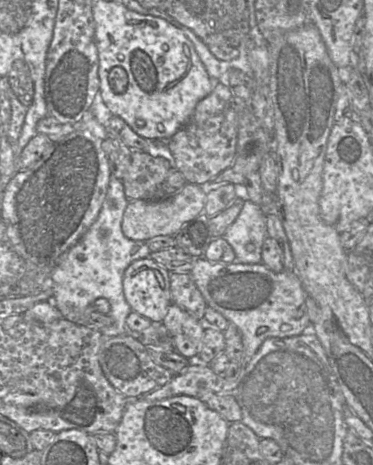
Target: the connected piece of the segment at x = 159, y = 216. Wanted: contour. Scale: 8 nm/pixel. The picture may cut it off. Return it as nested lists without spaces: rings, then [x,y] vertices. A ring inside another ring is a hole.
[[[186,183],[181,190],[162,201],[129,201],[123,215],[122,232],[128,239],[145,242],[159,236],[175,236],[185,224],[203,213],[207,192],[205,187]]]

